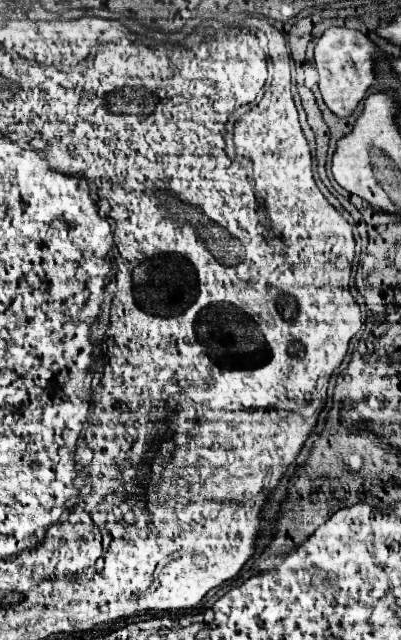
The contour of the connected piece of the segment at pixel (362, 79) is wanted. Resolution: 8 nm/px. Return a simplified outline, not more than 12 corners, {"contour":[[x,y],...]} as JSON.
{"contour":[[332,26],[314,62],[326,106],[356,110],[376,48],[366,34]]}

